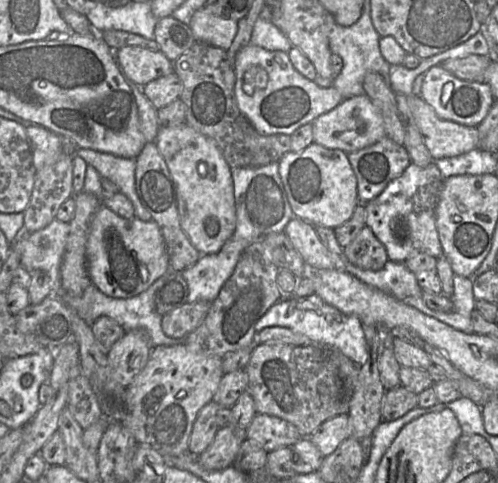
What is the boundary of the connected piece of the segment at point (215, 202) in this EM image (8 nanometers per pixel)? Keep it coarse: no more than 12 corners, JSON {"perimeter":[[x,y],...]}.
{"perimeter":[[186,122],[154,141],[183,231],[217,253],[236,227],[231,167]]}

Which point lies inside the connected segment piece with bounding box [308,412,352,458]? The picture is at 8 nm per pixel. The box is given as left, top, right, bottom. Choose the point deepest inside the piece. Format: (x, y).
(328, 436)

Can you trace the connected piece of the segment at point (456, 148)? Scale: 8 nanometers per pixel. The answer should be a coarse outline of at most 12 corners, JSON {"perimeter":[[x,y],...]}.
{"perimeter":[[408,105],[433,160],[477,148],[477,127]]}

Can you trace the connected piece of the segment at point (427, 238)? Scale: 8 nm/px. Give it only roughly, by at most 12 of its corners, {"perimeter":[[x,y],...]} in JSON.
{"perimeter":[[434,161],[410,163],[364,204],[389,260],[443,255]]}

